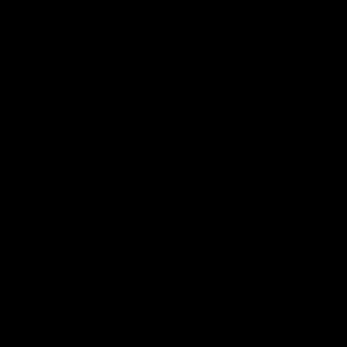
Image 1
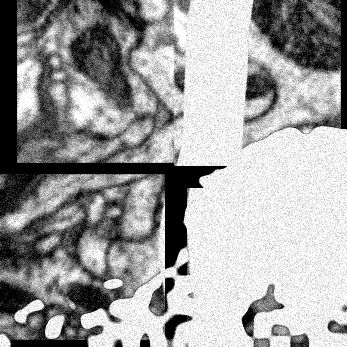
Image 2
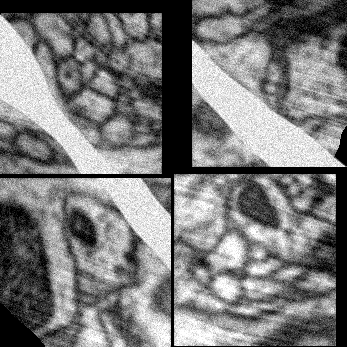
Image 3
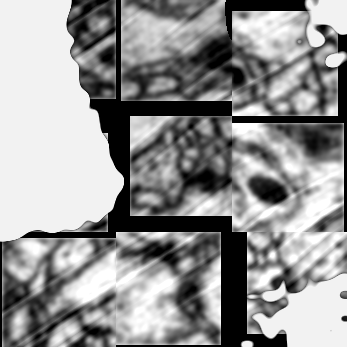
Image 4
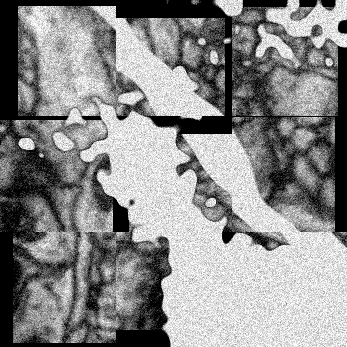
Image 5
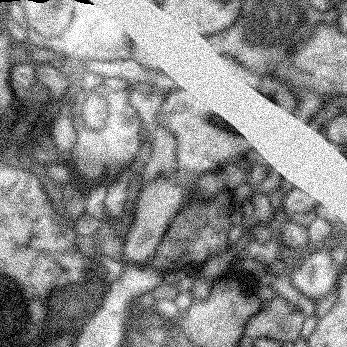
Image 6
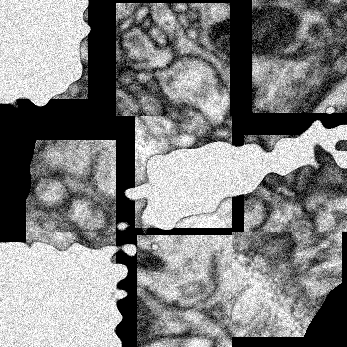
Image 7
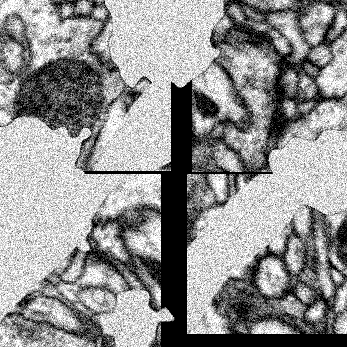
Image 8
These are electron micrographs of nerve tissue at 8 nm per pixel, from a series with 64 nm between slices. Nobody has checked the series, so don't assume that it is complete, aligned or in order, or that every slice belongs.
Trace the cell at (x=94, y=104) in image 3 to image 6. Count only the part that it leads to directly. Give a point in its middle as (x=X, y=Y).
(x=299, y=200)

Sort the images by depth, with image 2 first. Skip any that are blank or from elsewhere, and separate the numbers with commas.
2, 3, 4, 5, 6, 7, 8

